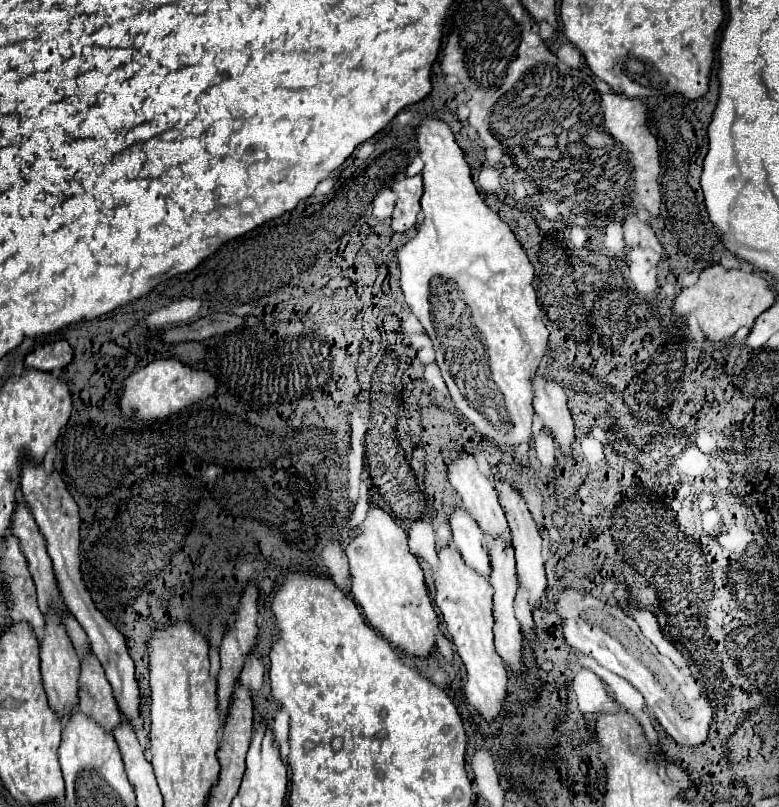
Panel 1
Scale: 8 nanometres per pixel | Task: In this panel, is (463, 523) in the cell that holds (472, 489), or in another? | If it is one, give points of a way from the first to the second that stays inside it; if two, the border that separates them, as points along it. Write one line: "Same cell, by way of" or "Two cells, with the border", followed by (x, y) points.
Two cells, with the border (460, 507), (464, 508), (474, 518), (474, 521), (476, 521), (478, 527), (480, 527), (480, 529), (487, 536)

